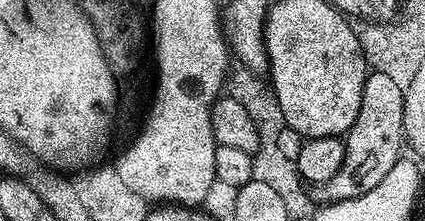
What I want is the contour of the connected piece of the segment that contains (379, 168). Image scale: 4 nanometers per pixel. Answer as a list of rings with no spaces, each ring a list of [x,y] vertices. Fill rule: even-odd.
[[[383,72],[369,73],[362,88],[362,104],[358,116],[349,128],[344,143],[344,160],[337,175],[332,176],[326,184],[315,191],[315,201],[320,204],[331,204],[350,200],[370,192],[386,177],[386,172],[399,162],[405,149],[404,137],[404,90],[398,88],[397,82]]]

